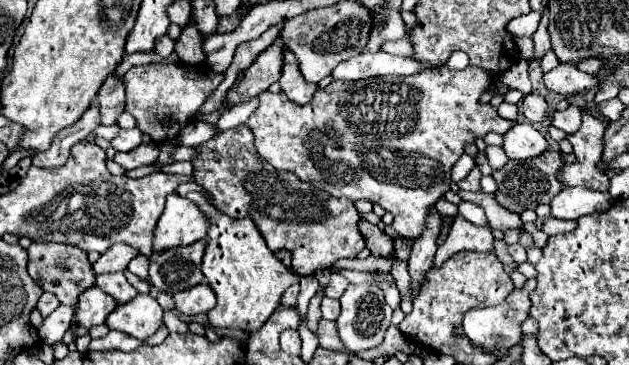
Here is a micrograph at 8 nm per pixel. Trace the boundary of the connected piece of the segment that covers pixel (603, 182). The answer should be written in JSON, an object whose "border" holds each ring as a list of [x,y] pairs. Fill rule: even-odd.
{"border":[[[583,112],[581,128],[567,136],[573,146],[573,154],[577,156],[575,164],[565,164],[557,172],[557,180],[563,186],[587,186],[593,190],[609,190],[609,178],[603,170],[597,168],[601,158],[601,136],[605,126]]]}

